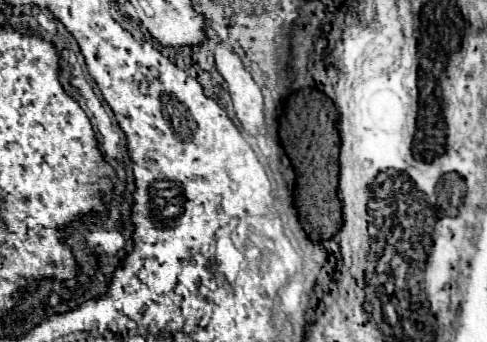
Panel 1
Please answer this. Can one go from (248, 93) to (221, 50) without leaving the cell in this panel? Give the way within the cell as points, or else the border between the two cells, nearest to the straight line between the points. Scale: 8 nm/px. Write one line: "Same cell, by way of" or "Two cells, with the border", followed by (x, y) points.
Same cell, by way of (229, 74)

